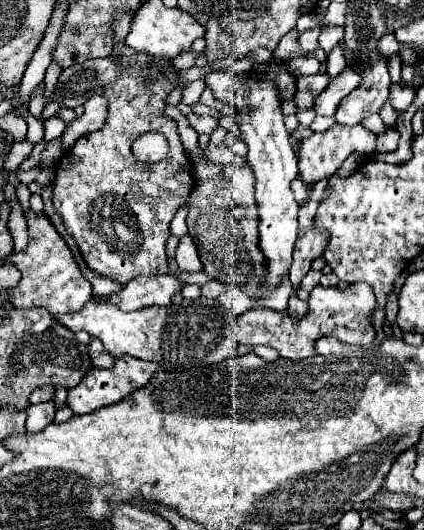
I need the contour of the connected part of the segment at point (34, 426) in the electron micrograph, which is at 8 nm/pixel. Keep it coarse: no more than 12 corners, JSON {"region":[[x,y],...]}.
{"region":[[54,402],[26,408],[26,430],[44,430],[56,414]]}

